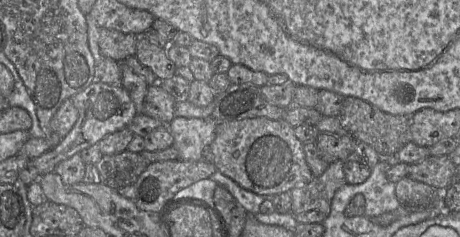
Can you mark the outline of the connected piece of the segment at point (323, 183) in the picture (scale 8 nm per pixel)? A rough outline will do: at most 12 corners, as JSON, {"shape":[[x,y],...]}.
{"shape":[[343,161],[289,191],[291,213],[329,215],[334,194],[346,183]]}

